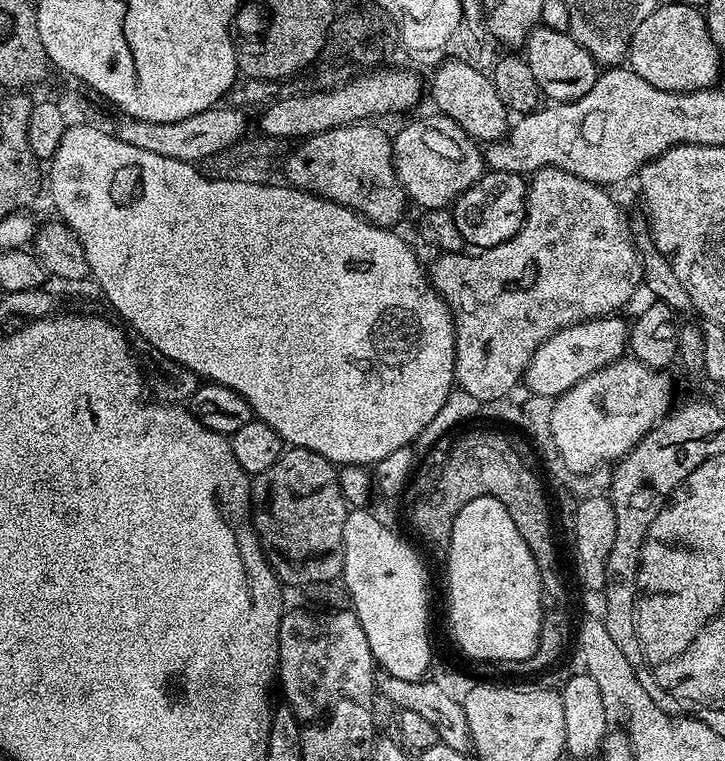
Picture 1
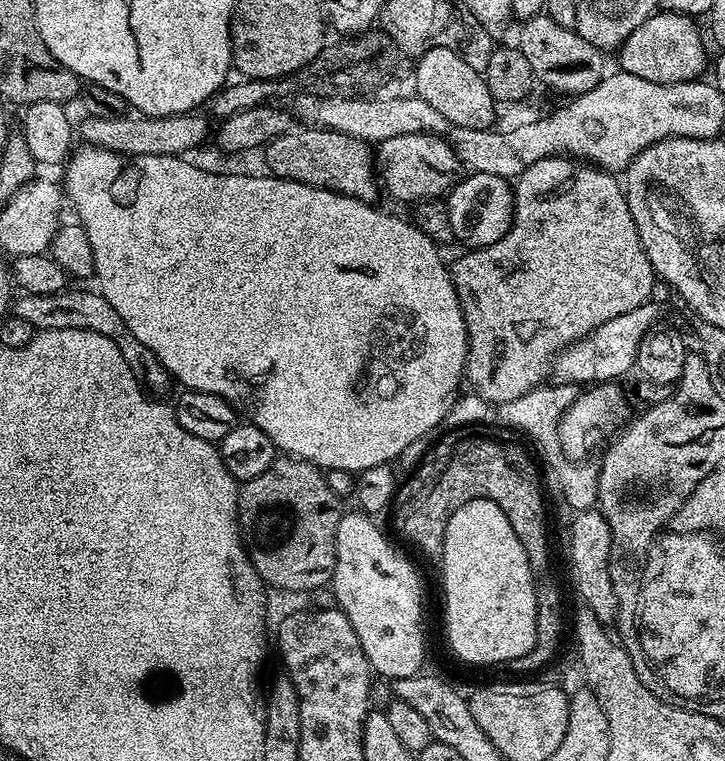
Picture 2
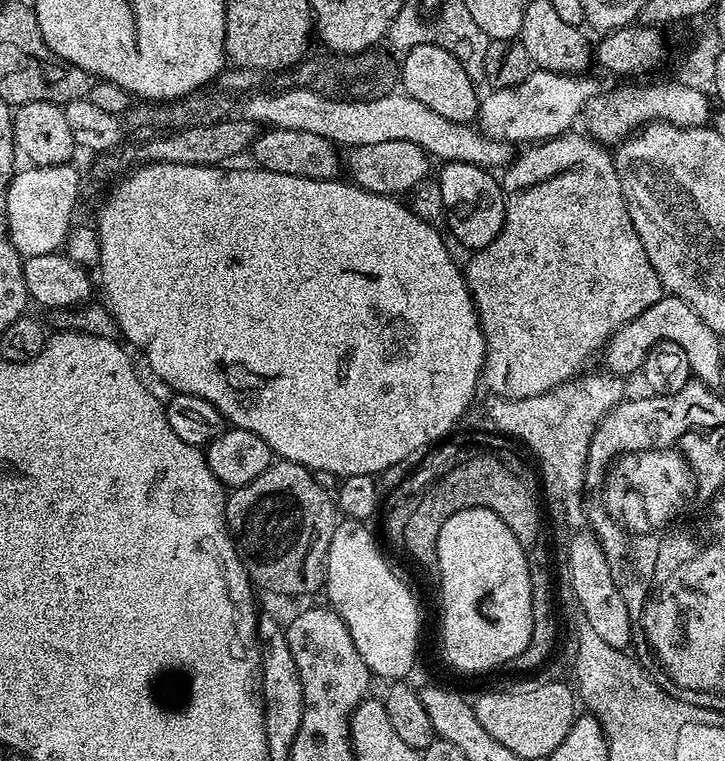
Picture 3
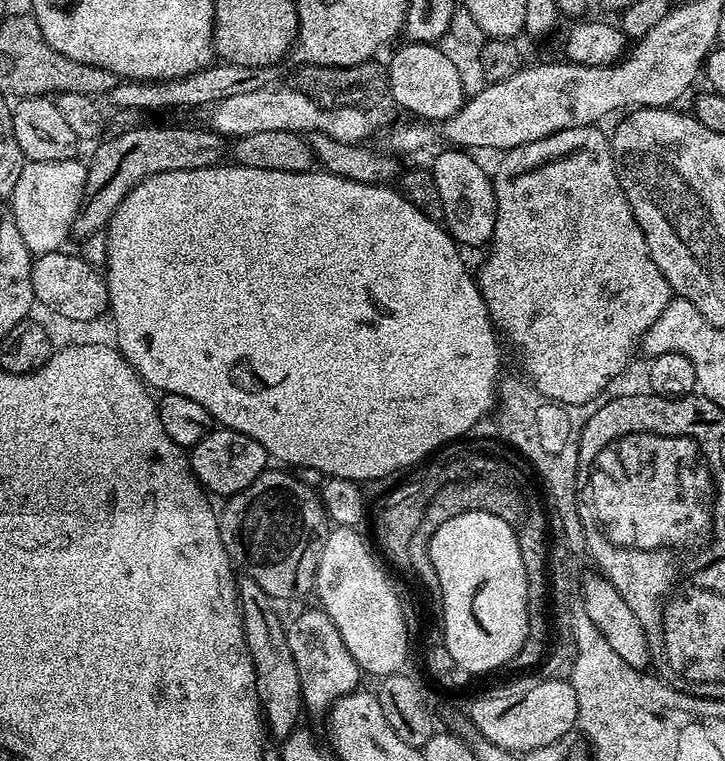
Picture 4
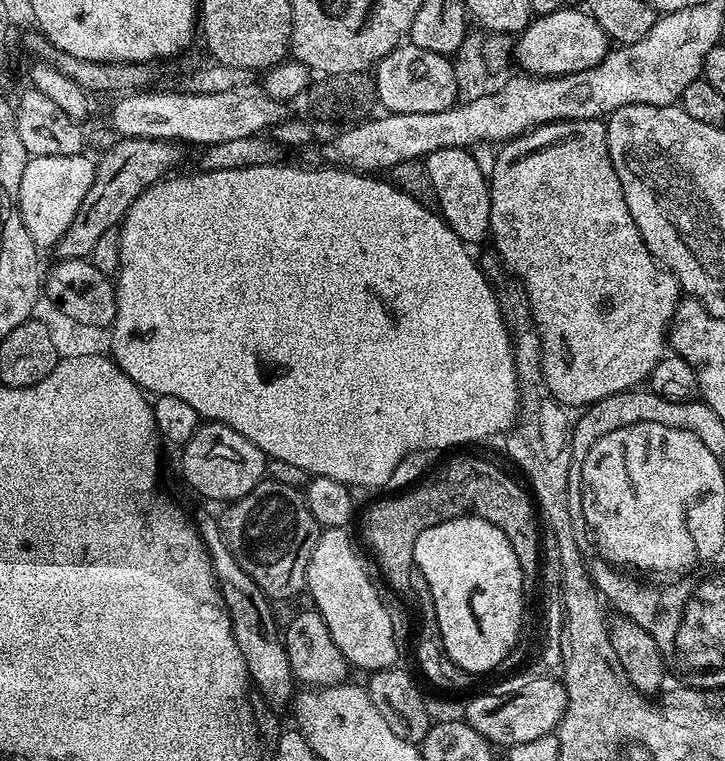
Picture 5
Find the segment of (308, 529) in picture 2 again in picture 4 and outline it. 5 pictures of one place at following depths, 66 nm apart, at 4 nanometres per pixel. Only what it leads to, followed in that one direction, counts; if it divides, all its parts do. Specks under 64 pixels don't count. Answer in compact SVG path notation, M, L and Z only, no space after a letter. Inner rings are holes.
M264 471L249 488L223 501L224 509L218 512L220 537L233 565L258 582L268 597L276 602L296 600L313 591L330 519L316 488L291 476L291 471L272 471Z

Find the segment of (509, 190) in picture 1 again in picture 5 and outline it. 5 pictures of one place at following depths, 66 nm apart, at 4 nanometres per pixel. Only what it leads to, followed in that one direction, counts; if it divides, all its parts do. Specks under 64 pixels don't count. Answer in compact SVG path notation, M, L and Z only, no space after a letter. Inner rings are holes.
M447 147L432 151L425 157L424 165L430 174L437 201L437 209L454 234L464 243L474 246L489 233L489 181L475 155L465 148Z

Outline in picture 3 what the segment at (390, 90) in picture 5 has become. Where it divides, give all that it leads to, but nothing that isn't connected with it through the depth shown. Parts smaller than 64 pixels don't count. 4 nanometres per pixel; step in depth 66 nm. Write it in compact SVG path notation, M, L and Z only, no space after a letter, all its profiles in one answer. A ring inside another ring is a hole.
M431 42L411 45L408 50L404 64L402 60L398 68L398 80L406 95L422 102L422 106L428 106L435 113L442 114L442 118L450 118L450 122L472 124L480 111L481 97L476 96L477 85L470 74L462 70L458 58L454 58L450 50L442 50L442 46Z

